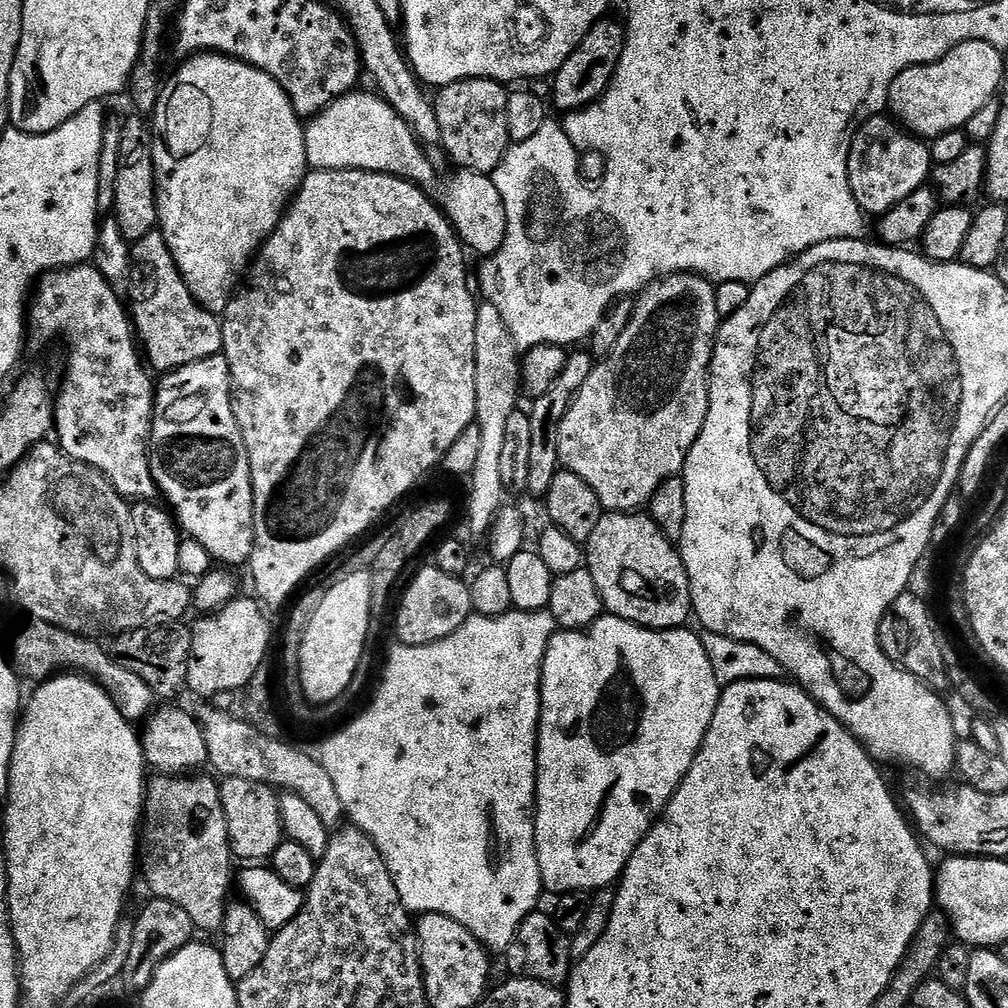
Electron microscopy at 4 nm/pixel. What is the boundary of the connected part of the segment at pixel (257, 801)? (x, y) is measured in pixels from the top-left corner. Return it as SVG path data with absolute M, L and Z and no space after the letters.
M227 778L220 784L220 797L233 857L240 859L241 856L248 860L244 862L264 862L271 858L281 840L285 839L277 789L262 782L250 782L246 778Z

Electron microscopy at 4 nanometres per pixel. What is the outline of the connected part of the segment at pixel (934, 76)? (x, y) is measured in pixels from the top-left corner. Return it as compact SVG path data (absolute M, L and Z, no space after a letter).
M971 40L954 46L954 50L947 52L940 60L929 64L916 64L912 68L902 70L902 74L894 78L888 91L888 108L891 115L917 138L935 138L947 132L961 131L964 124L970 122L970 118L974 118L978 110L982 110L982 106L997 99L1001 91L1000 83L1004 80L1004 56L1005 53L1001 49L990 46L990 42Z

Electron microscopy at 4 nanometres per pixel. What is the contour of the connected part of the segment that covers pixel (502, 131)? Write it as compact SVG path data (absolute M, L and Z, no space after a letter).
M459 80L435 93L440 148L456 163L457 169L491 174L502 162L510 147L506 126L509 93L504 88L499 80Z

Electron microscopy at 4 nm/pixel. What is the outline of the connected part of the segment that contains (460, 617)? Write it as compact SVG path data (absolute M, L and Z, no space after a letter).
M434 566L424 568L408 584L404 597L400 600L400 609L396 612L396 636L401 645L413 648L414 646L426 646L454 634L473 615L472 589L461 577L451 576Z

